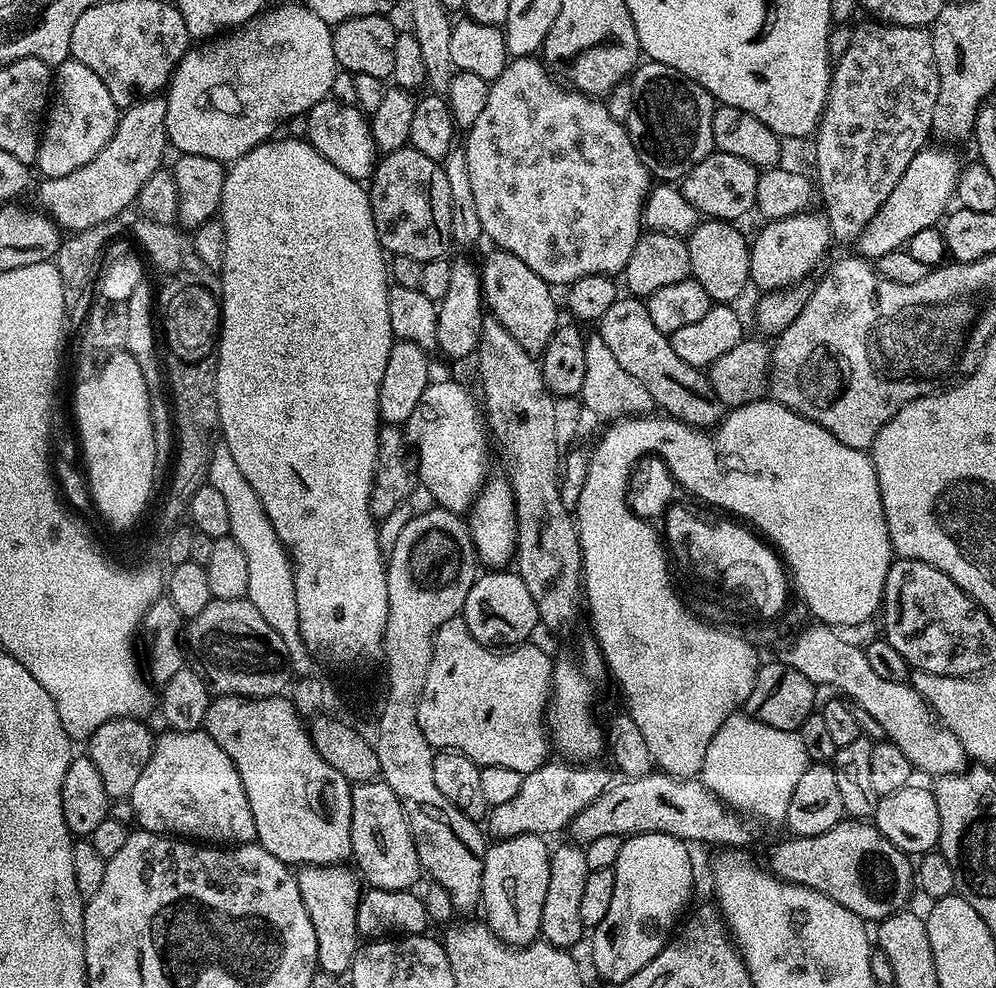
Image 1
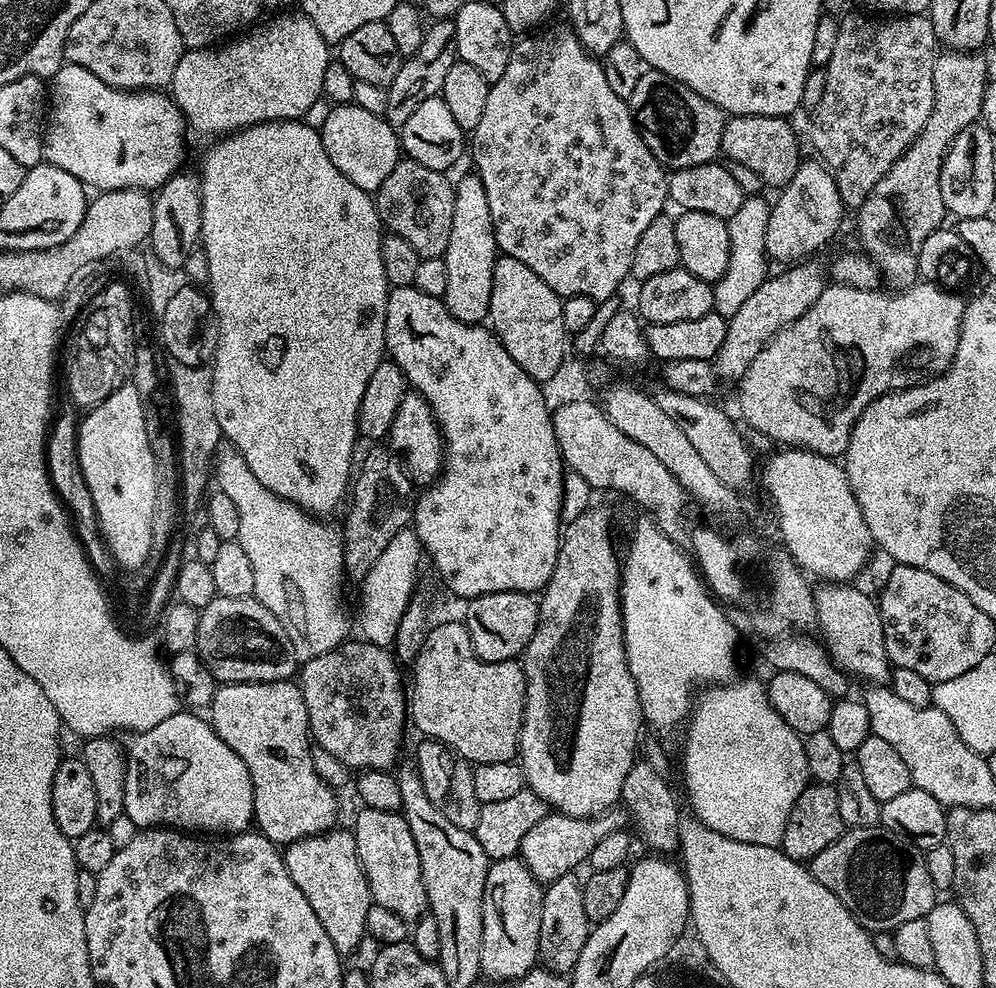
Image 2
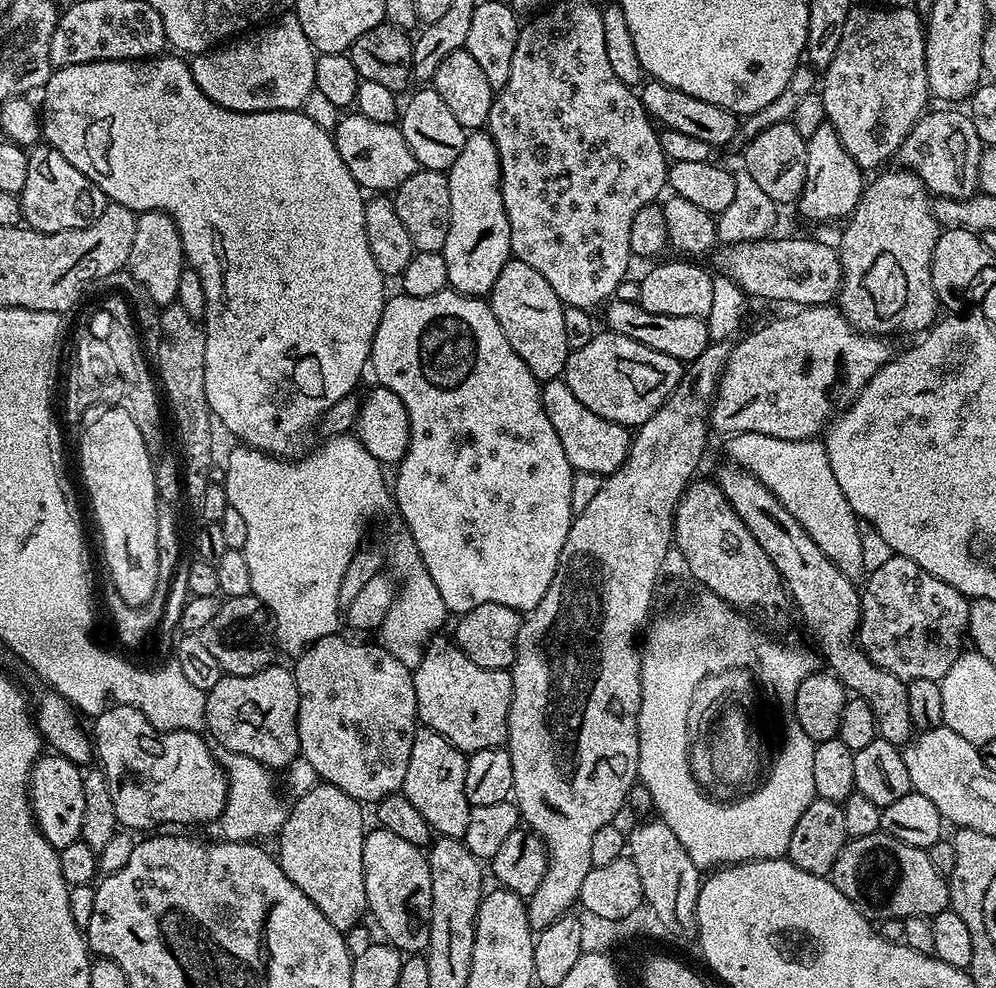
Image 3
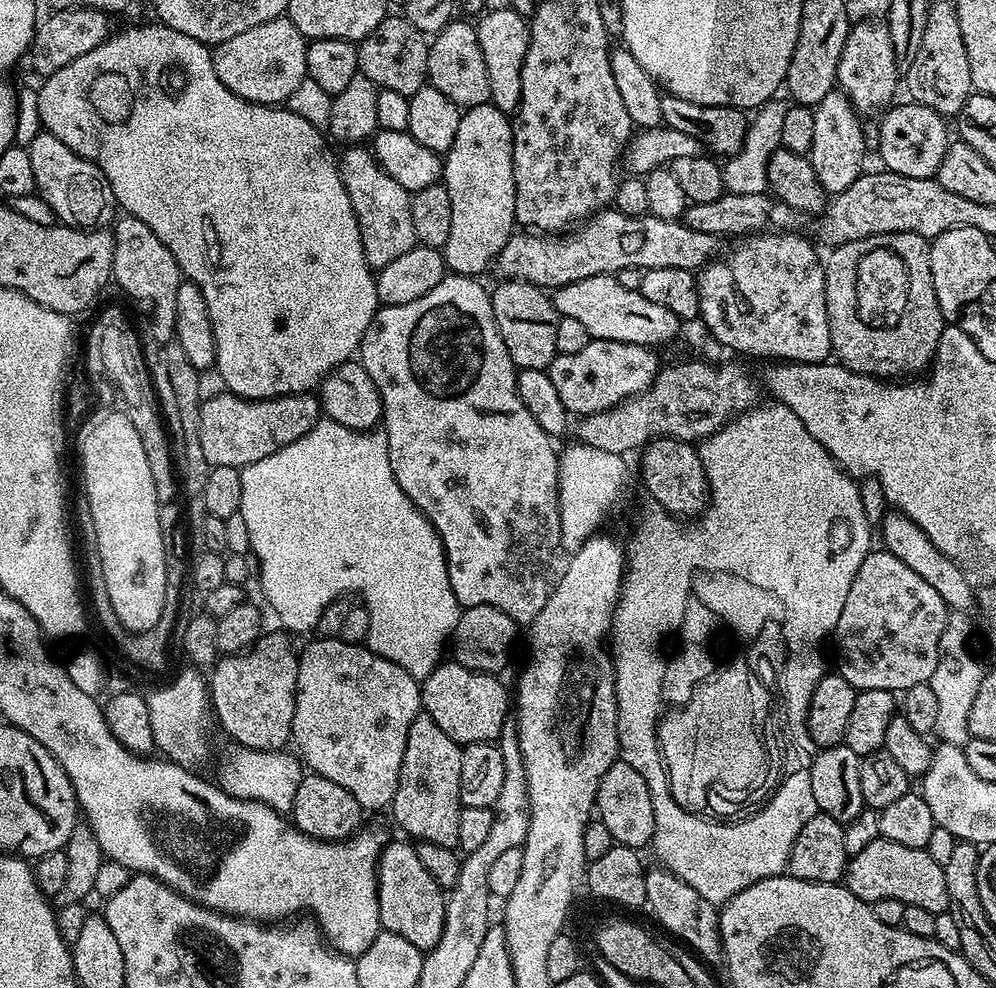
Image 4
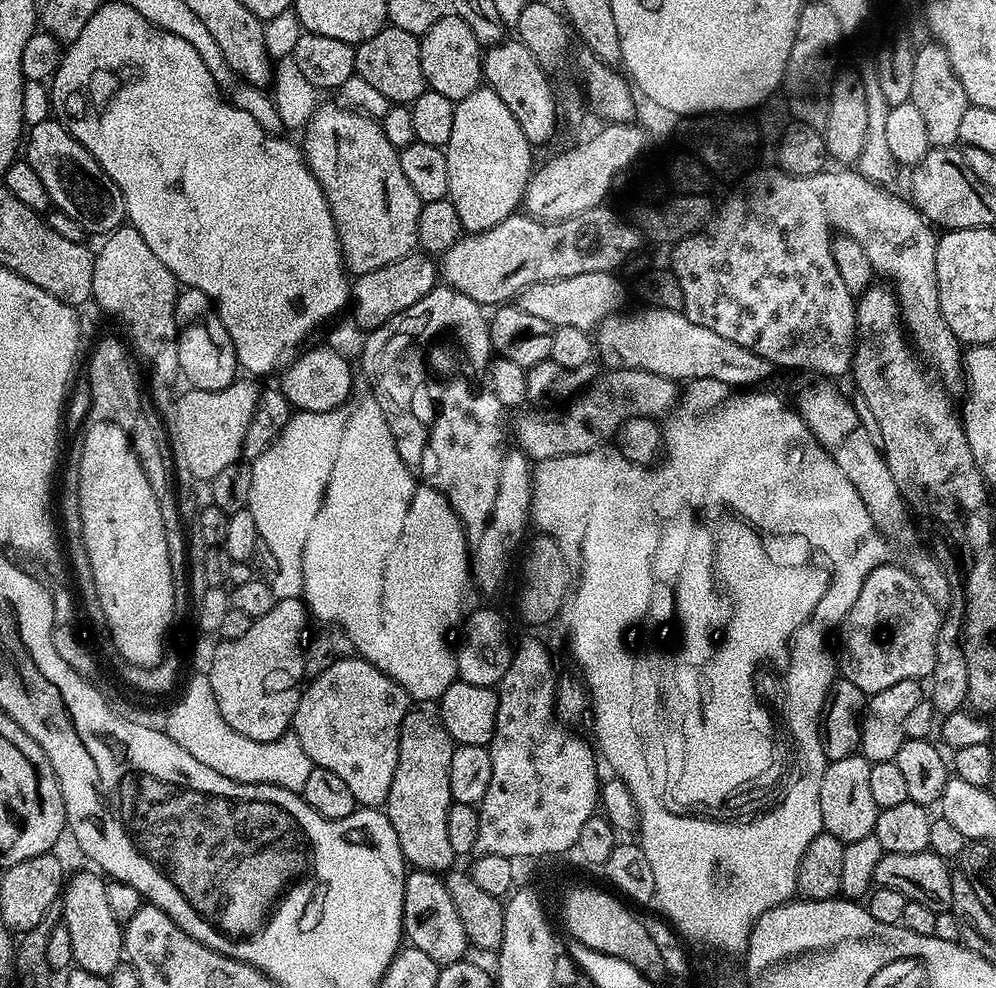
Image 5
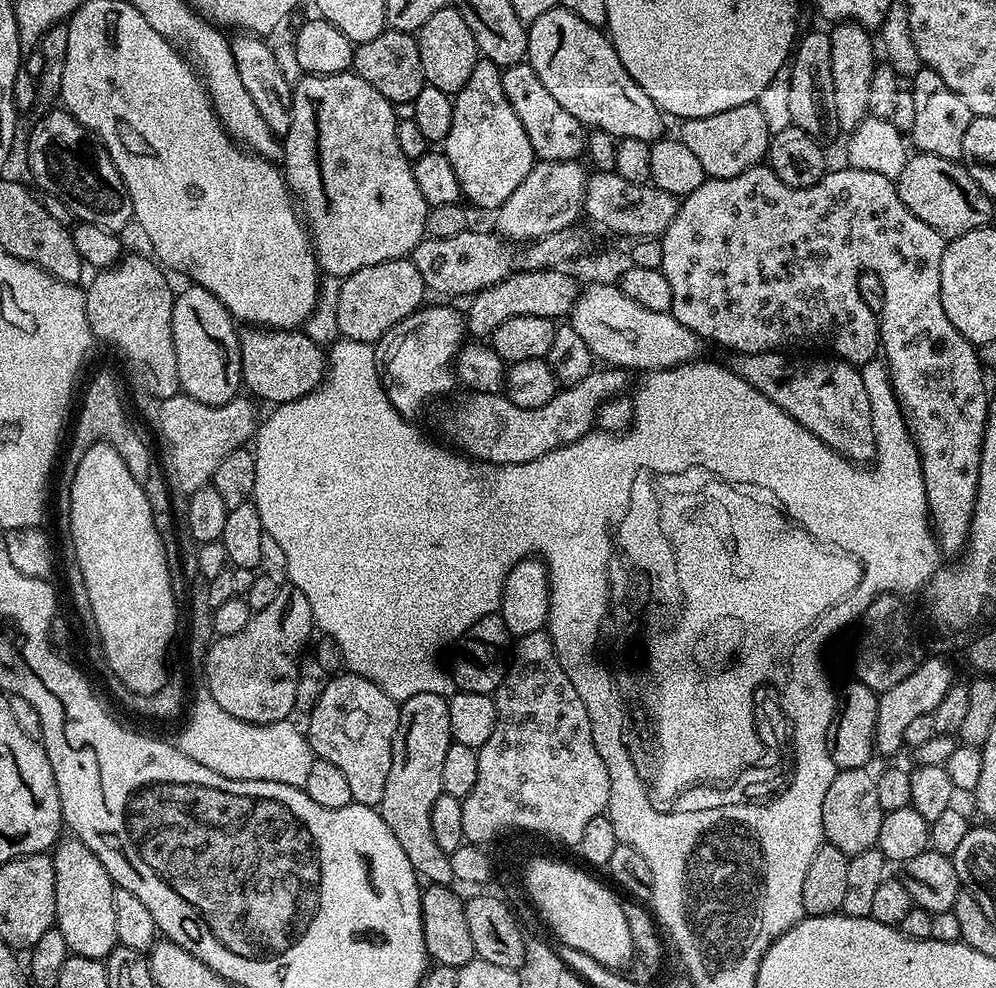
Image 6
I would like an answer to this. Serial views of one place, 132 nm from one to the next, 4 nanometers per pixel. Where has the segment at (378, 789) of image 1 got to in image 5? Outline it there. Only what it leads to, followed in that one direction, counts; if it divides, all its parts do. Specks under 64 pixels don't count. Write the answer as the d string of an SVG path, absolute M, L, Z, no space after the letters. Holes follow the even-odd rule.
M412 870L404 877L404 936L407 943L422 950L436 964L443 966L465 959L470 945L466 930L462 930L462 918L458 918L458 909L446 890L443 879L435 872Z

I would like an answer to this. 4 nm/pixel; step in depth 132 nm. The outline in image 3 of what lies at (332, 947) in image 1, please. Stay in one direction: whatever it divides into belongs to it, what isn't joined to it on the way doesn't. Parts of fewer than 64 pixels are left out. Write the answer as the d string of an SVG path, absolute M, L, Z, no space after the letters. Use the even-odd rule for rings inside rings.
M317 782L306 794L295 797L278 837L278 859L286 878L322 910L326 922L345 934L368 912L362 842L366 825L360 801L350 798L338 786Z

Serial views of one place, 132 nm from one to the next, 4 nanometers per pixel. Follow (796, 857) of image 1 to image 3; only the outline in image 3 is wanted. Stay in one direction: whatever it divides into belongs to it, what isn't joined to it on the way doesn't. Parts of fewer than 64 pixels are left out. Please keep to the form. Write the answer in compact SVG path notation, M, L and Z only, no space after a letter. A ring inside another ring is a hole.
M883 830L865 836L853 836L838 854L830 873L834 887L842 890L846 898L863 916L873 922L886 918L903 920L906 916L936 916L948 908L948 881L935 869L934 863L923 848L915 848Z

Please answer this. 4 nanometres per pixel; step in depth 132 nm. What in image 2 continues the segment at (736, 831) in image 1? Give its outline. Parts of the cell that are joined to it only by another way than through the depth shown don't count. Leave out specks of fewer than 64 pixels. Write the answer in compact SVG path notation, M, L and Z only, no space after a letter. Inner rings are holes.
M555 810L549 811L548 815L543 816L530 829L526 838L522 838L518 859L528 867L530 874L534 874L534 878L539 880L541 885L546 886L554 882L554 878L573 875L577 871L576 867L587 861L590 850L594 850L594 845L599 840L606 838L606 834L621 831L629 820L629 815L624 810L609 810L603 816L591 818L567 816Z

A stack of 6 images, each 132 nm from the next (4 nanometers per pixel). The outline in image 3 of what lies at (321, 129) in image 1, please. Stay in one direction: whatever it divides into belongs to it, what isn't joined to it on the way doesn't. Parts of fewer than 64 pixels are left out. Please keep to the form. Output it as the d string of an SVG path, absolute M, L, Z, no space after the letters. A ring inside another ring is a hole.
M344 114L336 126L334 139L338 154L342 154L342 162L346 162L346 170L350 170L361 189L369 193L391 193L398 186L402 186L402 182L406 182L410 174L418 171L414 154L410 146L406 146L406 138L402 138L396 124L370 122L370 118L362 118L359 114Z

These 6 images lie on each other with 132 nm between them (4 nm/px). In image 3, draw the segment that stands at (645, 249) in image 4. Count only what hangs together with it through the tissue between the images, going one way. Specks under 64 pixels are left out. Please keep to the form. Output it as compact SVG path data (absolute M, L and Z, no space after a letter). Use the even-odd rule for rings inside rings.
M784 236L781 240L777 238L765 238L762 240L751 240L750 242L738 242L737 244L720 244L719 247L711 253L711 267L715 269L719 275L729 276L738 287L743 290L749 297L757 296L760 300L785 300L788 304L796 304L792 306L828 306L839 297L840 283L842 282L842 268L840 266L840 254L835 247L832 248L828 244L823 244L820 240L807 240L804 236Z

